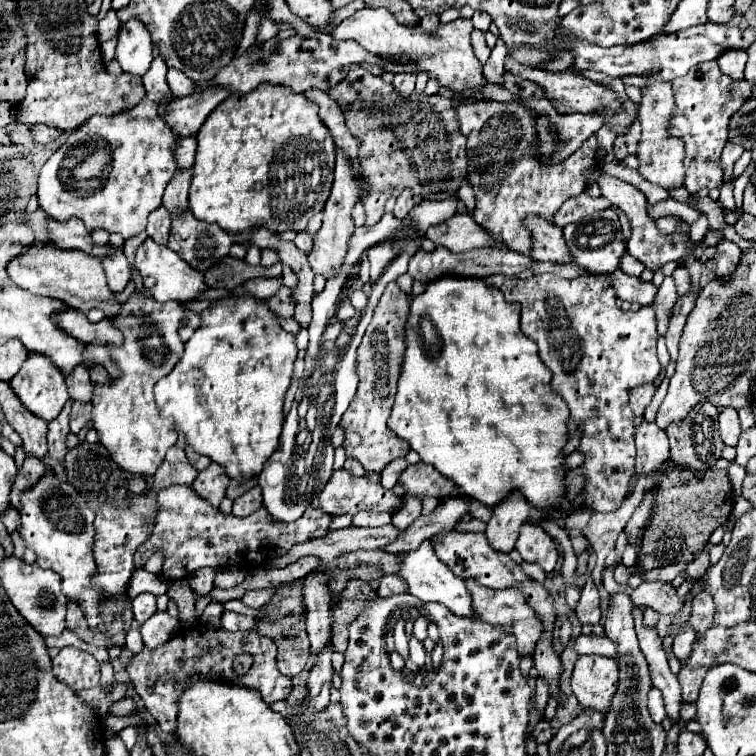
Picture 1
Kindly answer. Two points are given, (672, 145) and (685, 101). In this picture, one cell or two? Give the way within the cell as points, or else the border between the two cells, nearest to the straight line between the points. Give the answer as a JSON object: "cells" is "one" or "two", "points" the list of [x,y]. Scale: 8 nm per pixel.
{"cells":"two","points":[[672,82],[675,114],[670,120],[669,131],[672,136],[679,136],[685,144],[683,186]]}

